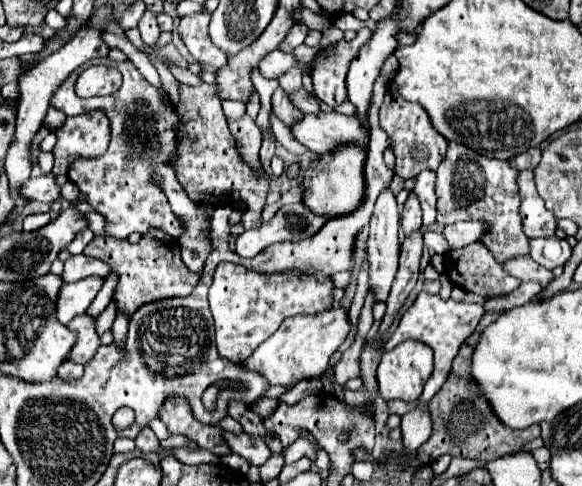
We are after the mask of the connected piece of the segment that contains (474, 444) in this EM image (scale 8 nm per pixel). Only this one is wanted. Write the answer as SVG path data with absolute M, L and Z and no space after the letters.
M474 332L474 336L470 336L468 342L460 348L458 356L454 358L446 384L440 388L440 392L428 404L428 410L432 416L432 436L418 448L416 458L422 464L428 464L428 460L434 462L442 454L490 462L504 454L518 452L526 442L540 436L538 424L534 424L526 430L514 430L514 428L502 424L498 420L496 412L490 408L488 400L480 394L478 384L474 384L474 380L470 376L470 360L472 360L478 340L480 340L480 336L476 336L476 332Z

